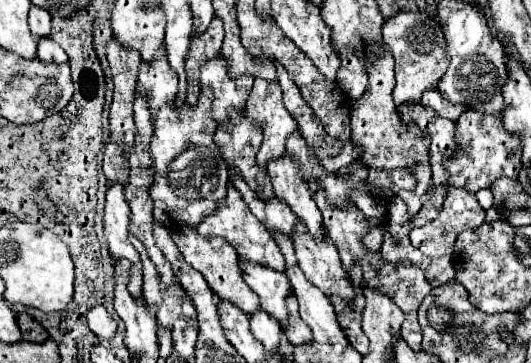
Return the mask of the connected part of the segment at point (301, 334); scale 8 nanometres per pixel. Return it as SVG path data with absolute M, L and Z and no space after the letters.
M293 291L287 295L287 309L289 309L289 323L285 329L285 335L291 343L305 343L313 339L313 333L309 329L309 325L299 317L297 311L297 299L293 295Z

